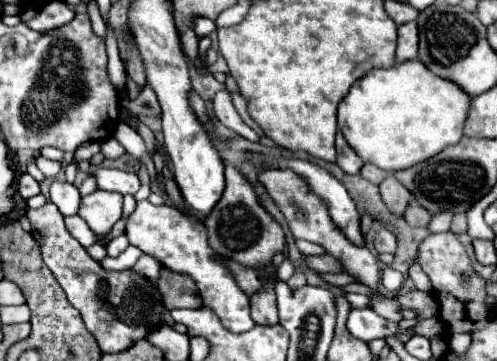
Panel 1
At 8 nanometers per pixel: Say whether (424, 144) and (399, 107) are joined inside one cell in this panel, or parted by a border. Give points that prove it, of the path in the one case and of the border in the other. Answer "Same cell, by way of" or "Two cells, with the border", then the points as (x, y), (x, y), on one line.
Same cell, by way of (416, 124)

